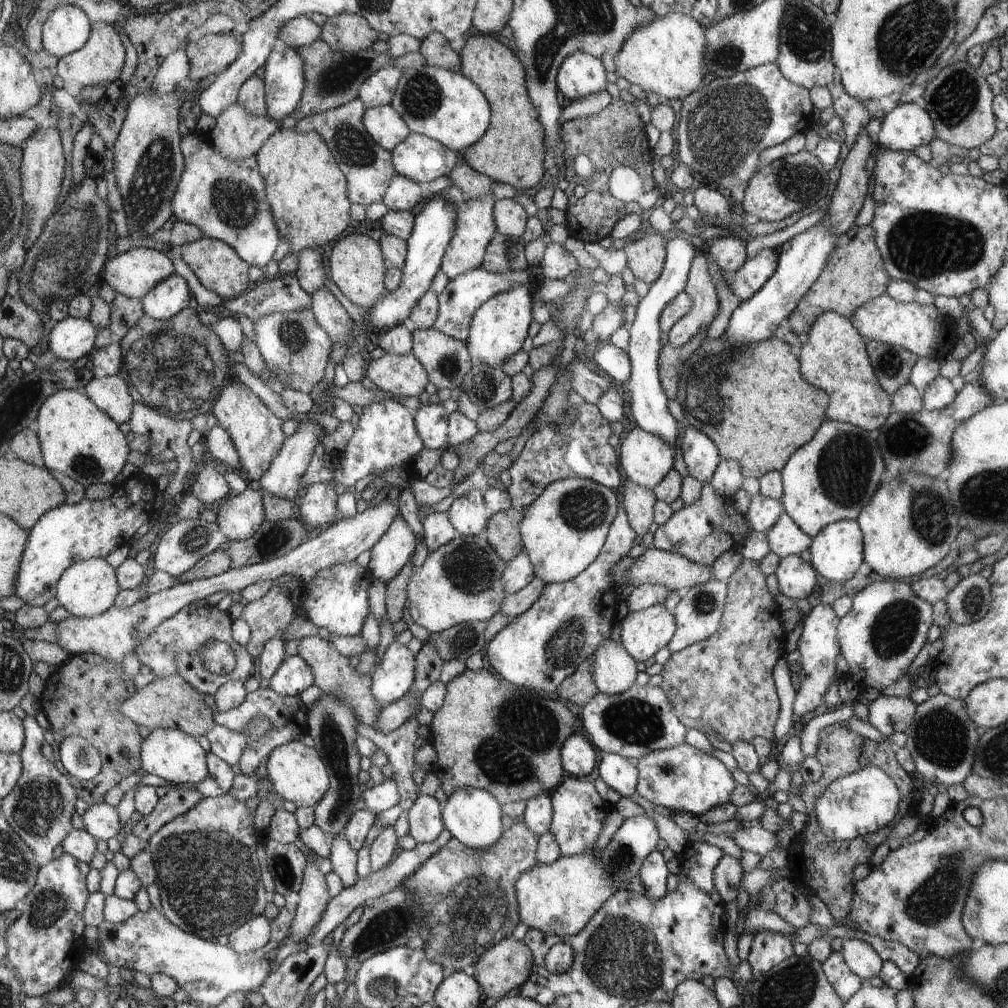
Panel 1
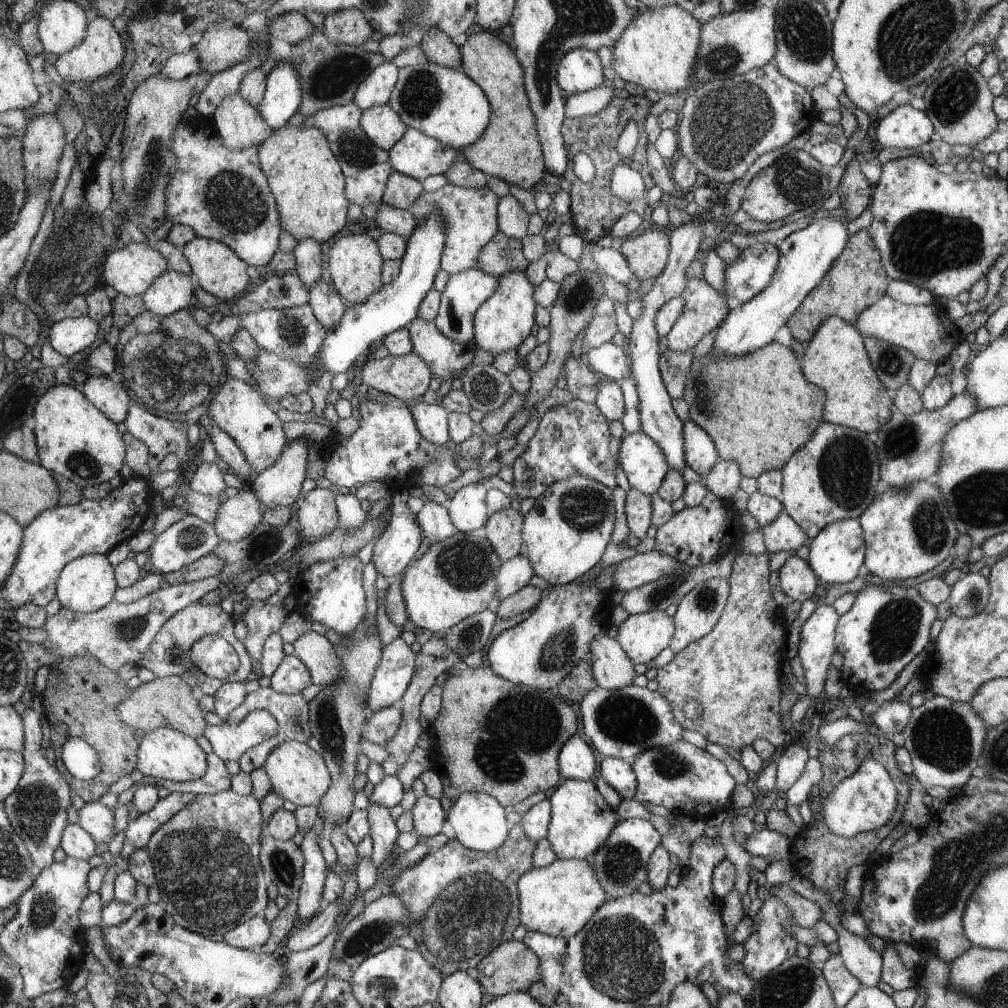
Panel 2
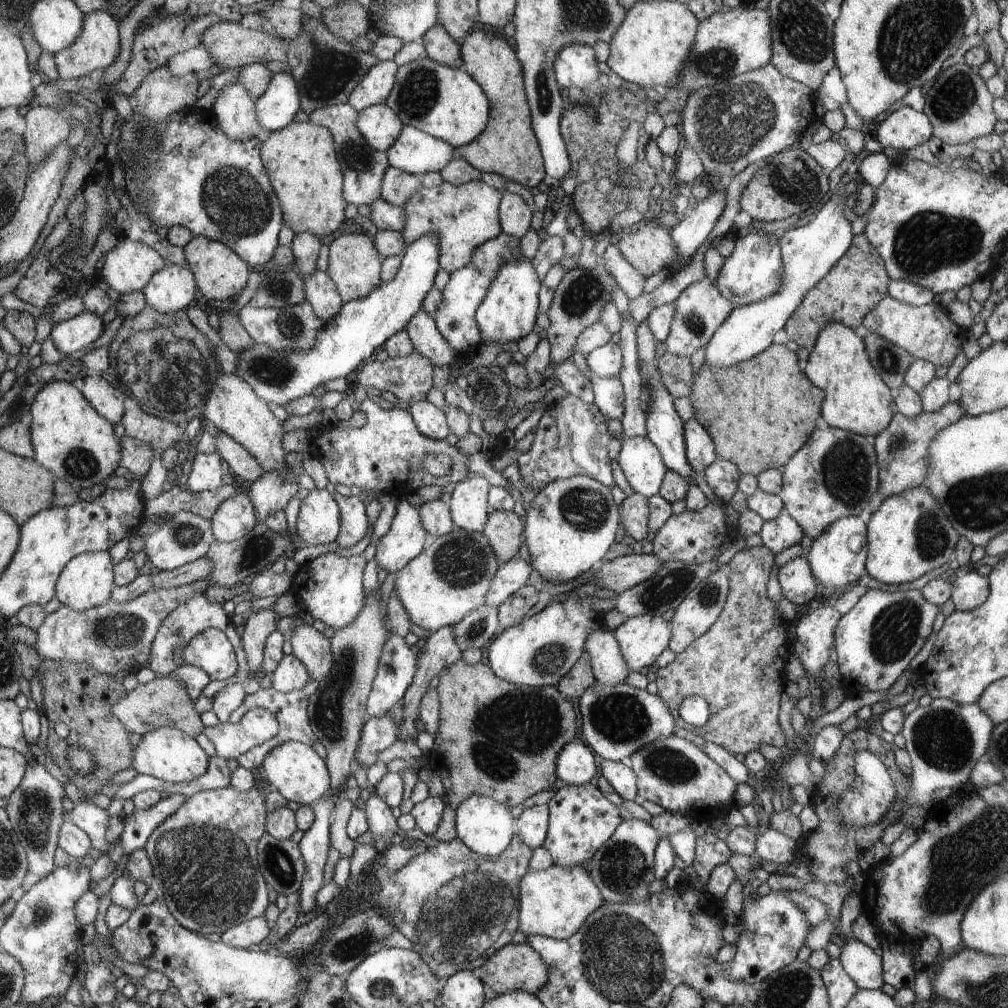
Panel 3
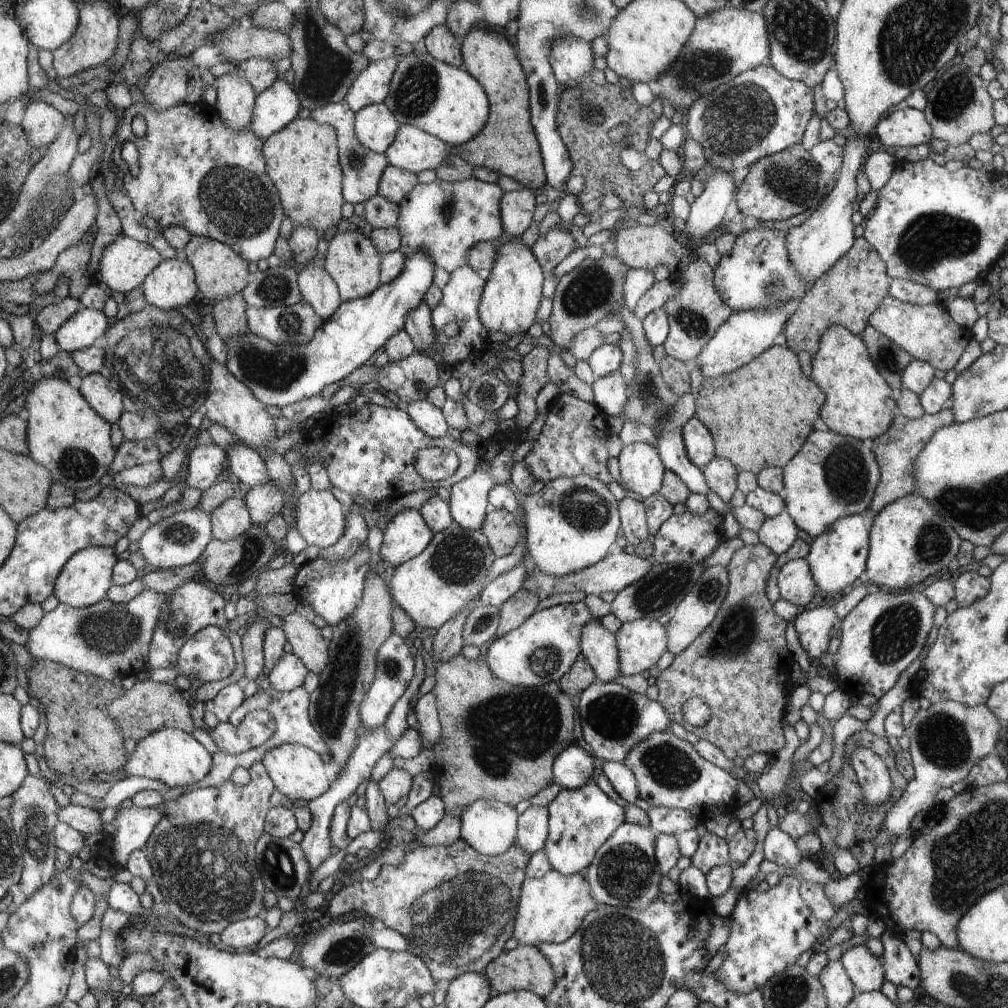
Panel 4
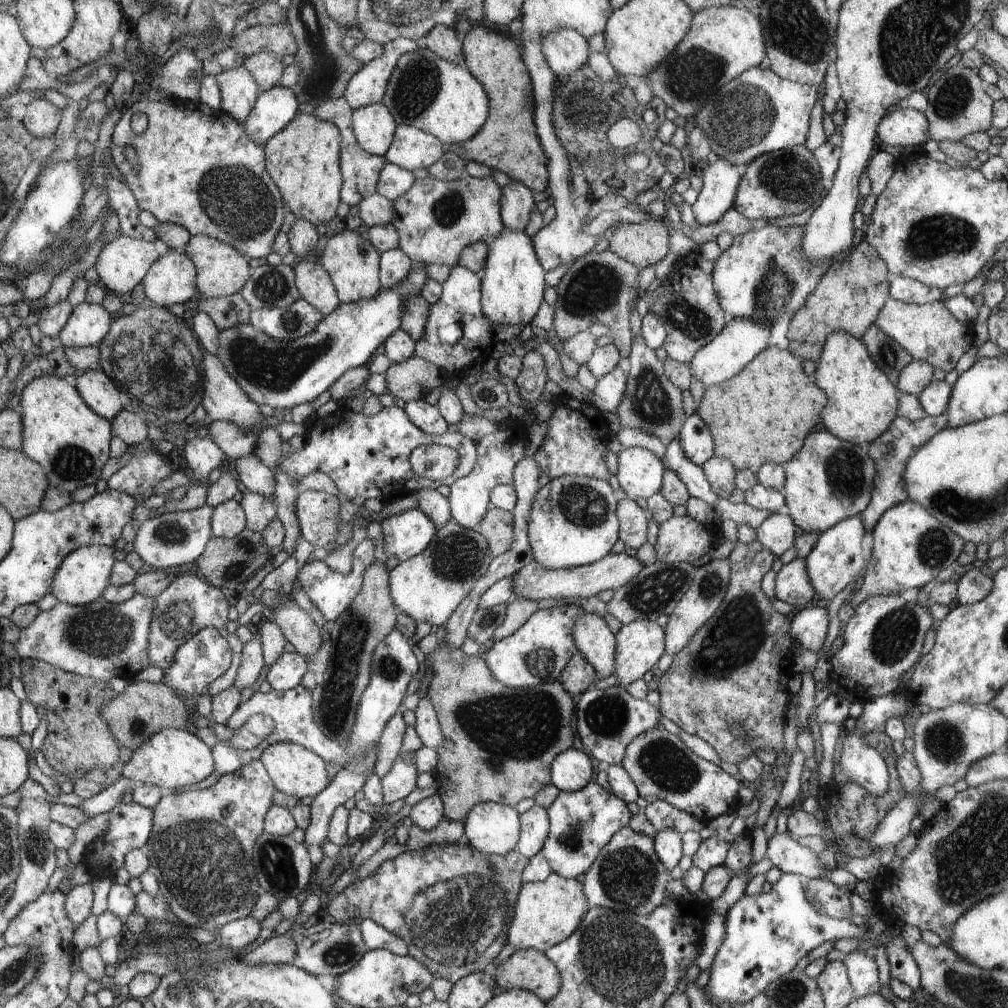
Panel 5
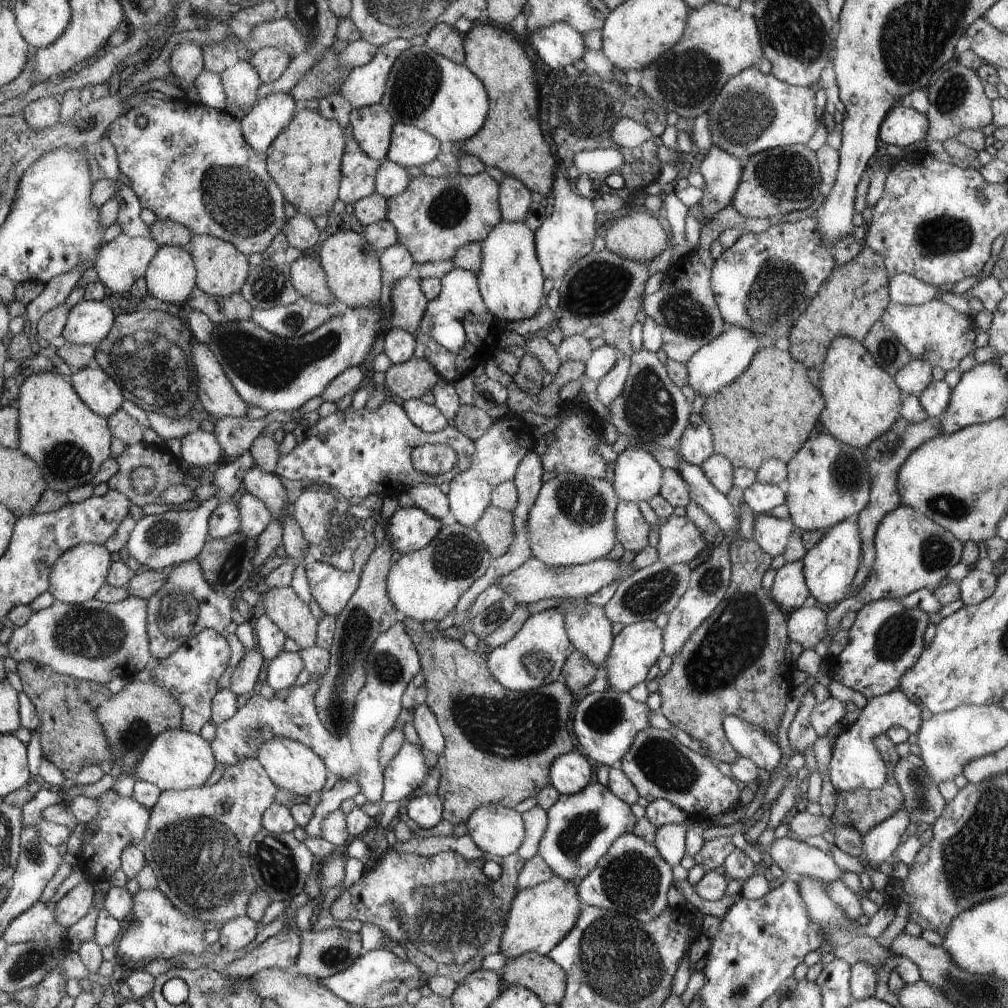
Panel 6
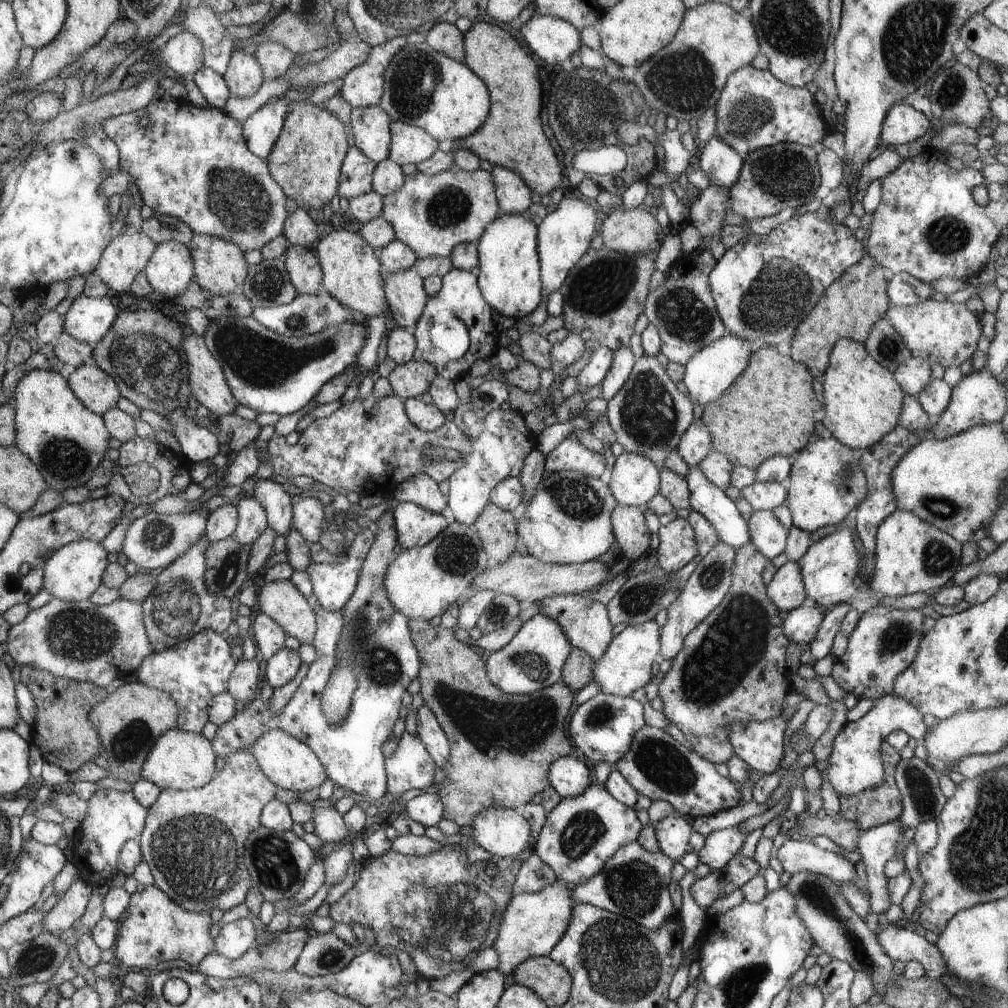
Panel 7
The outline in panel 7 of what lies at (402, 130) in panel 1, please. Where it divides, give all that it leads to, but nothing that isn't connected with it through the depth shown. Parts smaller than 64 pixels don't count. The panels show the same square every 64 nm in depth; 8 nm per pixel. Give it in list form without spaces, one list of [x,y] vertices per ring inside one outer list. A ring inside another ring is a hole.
[[[382,107],[352,108],[348,124],[351,127],[352,143],[370,160],[379,163],[388,158],[392,120]]]

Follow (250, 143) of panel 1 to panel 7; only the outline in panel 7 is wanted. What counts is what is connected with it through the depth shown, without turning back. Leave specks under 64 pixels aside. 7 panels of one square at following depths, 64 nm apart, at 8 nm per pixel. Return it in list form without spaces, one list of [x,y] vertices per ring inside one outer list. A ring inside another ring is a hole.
[[[241,44],[232,51],[228,68],[223,76],[229,85],[230,96],[238,98],[252,98],[265,81],[260,62],[254,55],[243,52]]]

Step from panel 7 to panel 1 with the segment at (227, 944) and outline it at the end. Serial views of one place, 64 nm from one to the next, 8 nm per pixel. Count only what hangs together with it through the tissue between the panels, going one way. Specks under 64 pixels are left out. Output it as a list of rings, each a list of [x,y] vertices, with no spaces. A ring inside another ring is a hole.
[[[263,914],[255,916],[228,935],[229,947],[234,952],[256,954],[258,948],[264,948],[270,942],[270,924]]]

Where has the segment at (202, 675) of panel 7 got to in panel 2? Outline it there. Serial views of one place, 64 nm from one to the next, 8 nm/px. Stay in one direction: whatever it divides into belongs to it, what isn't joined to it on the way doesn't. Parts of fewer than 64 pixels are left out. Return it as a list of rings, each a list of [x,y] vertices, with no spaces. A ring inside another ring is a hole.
[[[205,636],[193,644],[193,660],[198,669],[210,678],[226,680],[238,670],[238,654],[222,636]]]

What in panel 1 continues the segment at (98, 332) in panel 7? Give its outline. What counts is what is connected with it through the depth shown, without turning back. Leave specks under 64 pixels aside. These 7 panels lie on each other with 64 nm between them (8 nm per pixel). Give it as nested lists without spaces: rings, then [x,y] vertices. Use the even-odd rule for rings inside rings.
[[[68,317],[53,324],[49,334],[49,350],[56,359],[74,361],[94,348],[96,325],[89,319]]]

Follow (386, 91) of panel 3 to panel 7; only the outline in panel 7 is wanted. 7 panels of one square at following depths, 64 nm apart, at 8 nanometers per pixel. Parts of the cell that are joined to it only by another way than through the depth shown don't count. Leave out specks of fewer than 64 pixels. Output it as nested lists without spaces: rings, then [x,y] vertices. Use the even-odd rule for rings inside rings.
[[[397,37],[372,47],[370,58],[343,76],[339,92],[352,108],[376,106],[381,102],[385,95],[386,71],[394,56],[407,44],[406,37]]]

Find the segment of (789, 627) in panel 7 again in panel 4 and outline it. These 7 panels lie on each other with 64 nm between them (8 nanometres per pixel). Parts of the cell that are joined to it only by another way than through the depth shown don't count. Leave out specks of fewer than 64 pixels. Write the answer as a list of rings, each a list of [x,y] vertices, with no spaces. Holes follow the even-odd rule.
[[[822,601],[813,609],[804,610],[792,620],[794,630],[798,633],[800,644],[817,666],[822,652],[828,648],[830,630],[834,628],[837,610],[832,610],[829,601]]]

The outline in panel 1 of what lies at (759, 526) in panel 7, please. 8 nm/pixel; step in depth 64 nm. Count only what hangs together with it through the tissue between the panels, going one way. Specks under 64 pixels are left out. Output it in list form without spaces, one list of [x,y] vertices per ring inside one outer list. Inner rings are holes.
[[[788,514],[782,515],[778,522],[770,528],[767,532],[767,540],[769,549],[780,558],[800,554],[813,544],[813,538]]]

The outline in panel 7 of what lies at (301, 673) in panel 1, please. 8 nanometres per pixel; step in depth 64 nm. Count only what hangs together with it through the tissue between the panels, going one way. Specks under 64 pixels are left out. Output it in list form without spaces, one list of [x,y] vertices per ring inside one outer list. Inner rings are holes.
[[[282,647],[266,662],[266,682],[277,689],[288,684],[300,670],[302,662],[298,651]]]

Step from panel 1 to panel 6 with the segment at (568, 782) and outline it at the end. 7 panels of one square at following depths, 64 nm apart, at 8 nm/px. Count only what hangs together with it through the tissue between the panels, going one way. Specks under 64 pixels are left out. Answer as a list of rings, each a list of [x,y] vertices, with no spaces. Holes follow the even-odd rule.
[[[597,782],[576,794],[559,795],[547,810],[547,824],[538,853],[549,863],[554,875],[578,882],[597,867],[602,856],[609,852],[620,836],[633,832],[637,818],[628,802],[614,796],[611,789]]]

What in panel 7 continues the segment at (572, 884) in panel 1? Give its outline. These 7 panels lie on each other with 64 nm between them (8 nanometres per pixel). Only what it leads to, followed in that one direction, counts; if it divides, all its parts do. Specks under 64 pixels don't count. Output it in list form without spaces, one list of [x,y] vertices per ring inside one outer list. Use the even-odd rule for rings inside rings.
[[[557,880],[540,892],[513,895],[512,902],[509,903],[509,911],[506,912],[506,916],[502,916],[501,935],[494,944],[494,950],[498,952],[500,958],[498,970],[504,972],[505,976],[510,976],[524,960],[536,956],[548,957],[550,951],[561,942],[566,931],[569,930],[576,906],[572,887],[562,880]]]

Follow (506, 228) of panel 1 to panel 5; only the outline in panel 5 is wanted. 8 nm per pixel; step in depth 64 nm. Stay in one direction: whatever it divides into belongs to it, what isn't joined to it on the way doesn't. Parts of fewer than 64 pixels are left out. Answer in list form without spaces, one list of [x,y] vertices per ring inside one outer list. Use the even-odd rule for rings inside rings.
[[[518,181],[510,182],[501,192],[501,219],[505,228],[524,232],[530,222],[530,210],[534,208],[532,192]]]

